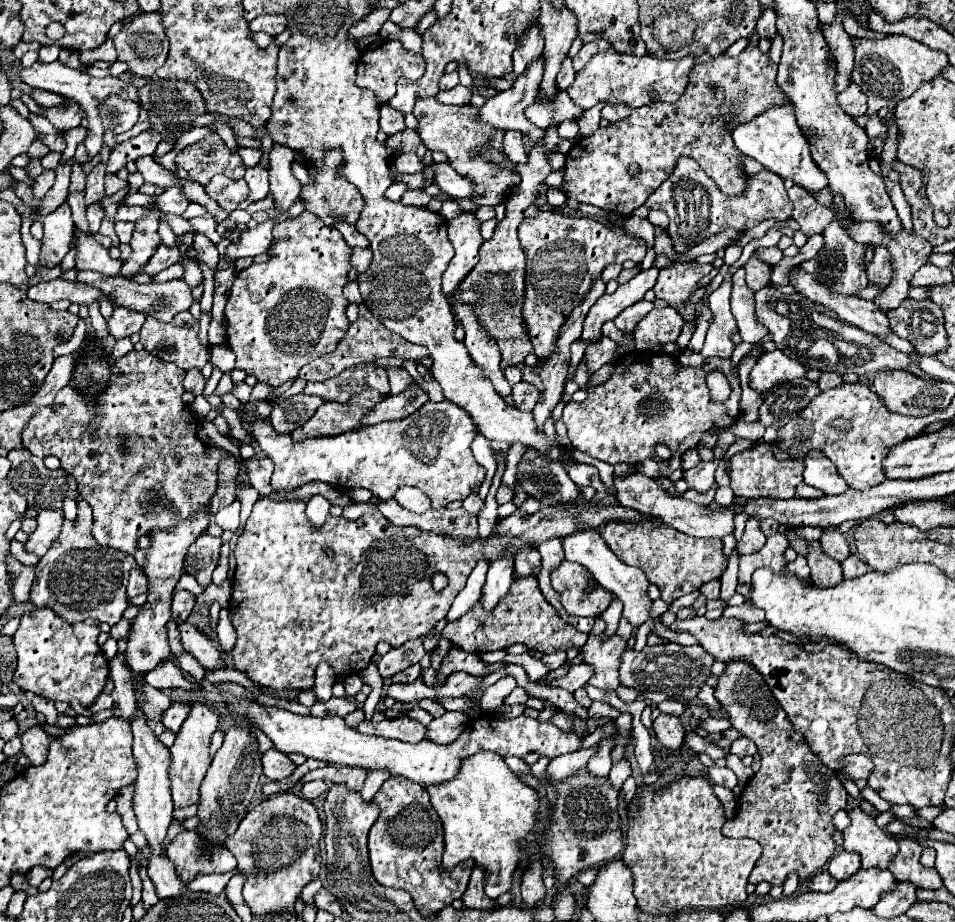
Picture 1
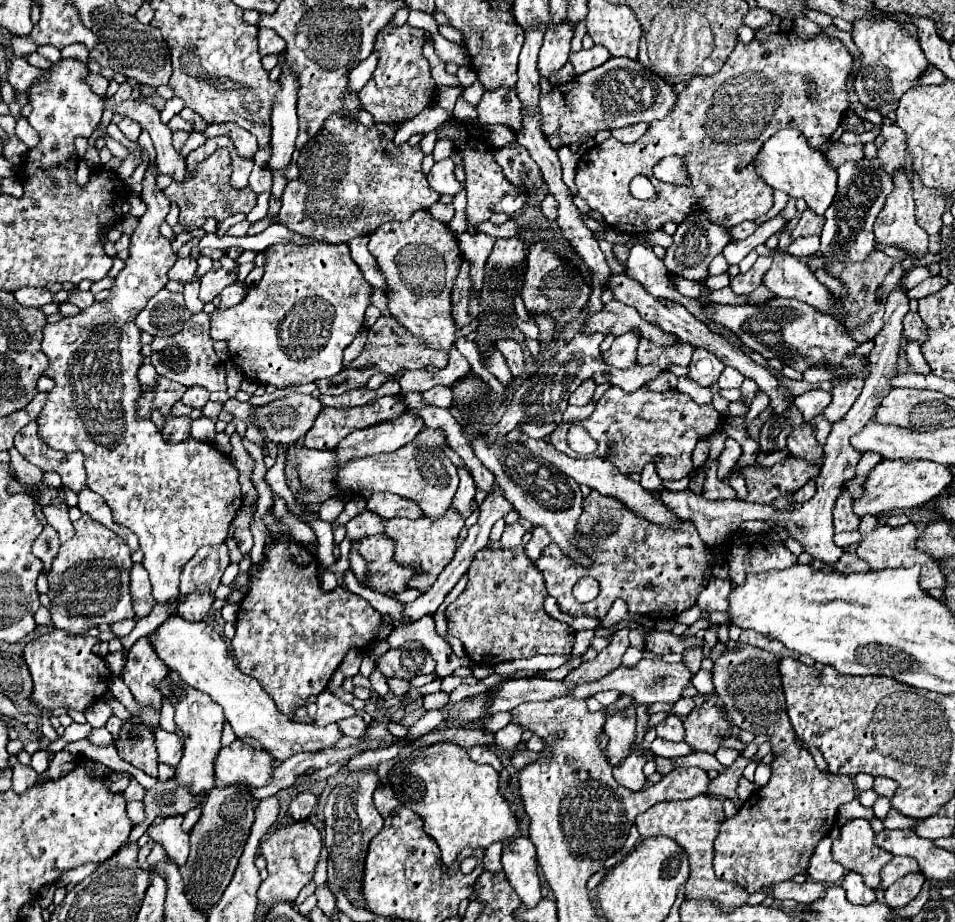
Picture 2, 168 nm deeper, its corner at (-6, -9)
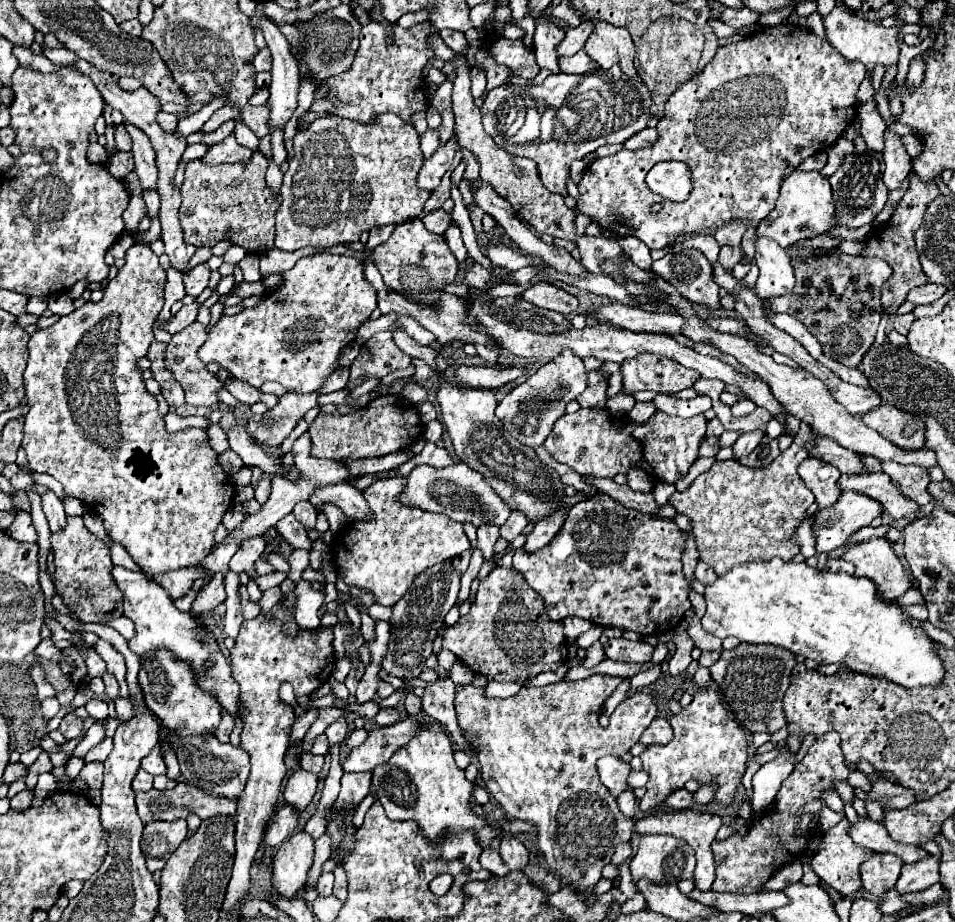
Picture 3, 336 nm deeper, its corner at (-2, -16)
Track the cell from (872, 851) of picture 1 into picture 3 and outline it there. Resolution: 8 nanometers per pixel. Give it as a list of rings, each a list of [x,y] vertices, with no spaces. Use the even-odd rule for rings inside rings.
[[[843,818],[837,826],[833,826],[831,830],[823,832],[821,844],[813,854],[811,860],[811,870],[827,884],[831,886],[835,892],[839,892],[841,896],[853,896],[859,888],[861,888],[861,878],[859,878],[859,866],[869,860],[873,856],[871,850],[867,848],[859,848],[859,844],[855,844],[849,836],[849,820]]]

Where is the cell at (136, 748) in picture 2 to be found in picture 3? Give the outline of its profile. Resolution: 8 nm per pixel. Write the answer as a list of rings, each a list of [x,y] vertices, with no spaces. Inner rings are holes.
[[[139,770],[137,776],[135,776],[135,780],[133,780],[133,788],[135,788],[135,792],[137,790],[149,792],[153,788],[153,776],[147,774],[147,772],[143,772],[143,770]]]

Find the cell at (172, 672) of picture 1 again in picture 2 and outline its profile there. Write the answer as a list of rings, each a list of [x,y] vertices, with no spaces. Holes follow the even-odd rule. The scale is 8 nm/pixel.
[[[161,701],[161,727],[167,731],[175,731],[175,721],[173,721],[173,705],[171,701]]]

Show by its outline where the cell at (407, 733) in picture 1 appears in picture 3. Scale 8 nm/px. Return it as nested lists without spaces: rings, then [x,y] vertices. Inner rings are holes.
[[[343,718],[335,720],[327,730],[325,730],[327,738],[329,738],[329,744],[335,746],[335,744],[343,744],[345,738],[349,736],[349,728],[347,728],[347,722]]]

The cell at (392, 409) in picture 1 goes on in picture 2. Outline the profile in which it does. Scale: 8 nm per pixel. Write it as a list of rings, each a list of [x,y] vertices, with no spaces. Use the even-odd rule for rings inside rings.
[[[403,413],[403,417],[395,417],[395,421],[381,421],[379,425],[357,429],[337,445],[339,461],[395,451],[405,443],[413,441],[413,437],[421,431],[421,427],[423,419],[419,415]]]

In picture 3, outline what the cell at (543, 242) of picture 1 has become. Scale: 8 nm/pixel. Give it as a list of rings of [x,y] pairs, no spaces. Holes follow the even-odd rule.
[[[537,282],[535,286],[531,286],[529,290],[523,292],[523,298],[539,308],[547,308],[547,310],[555,310],[563,316],[569,316],[577,310],[579,302],[575,296],[567,294],[565,290],[547,284],[547,282]]]

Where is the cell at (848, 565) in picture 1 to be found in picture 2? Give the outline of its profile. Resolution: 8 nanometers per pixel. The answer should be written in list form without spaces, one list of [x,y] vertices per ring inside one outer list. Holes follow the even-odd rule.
[[[843,553],[841,559],[837,561],[835,569],[839,573],[865,573],[865,571],[869,571],[869,565],[863,559],[859,559],[855,553]]]

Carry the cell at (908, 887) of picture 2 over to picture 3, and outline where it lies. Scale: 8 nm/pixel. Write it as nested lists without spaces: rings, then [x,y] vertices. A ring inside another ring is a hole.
[[[927,856],[927,860],[919,860],[917,864],[903,864],[903,872],[895,884],[895,890],[917,892],[925,890],[939,882],[939,860],[935,856]]]

